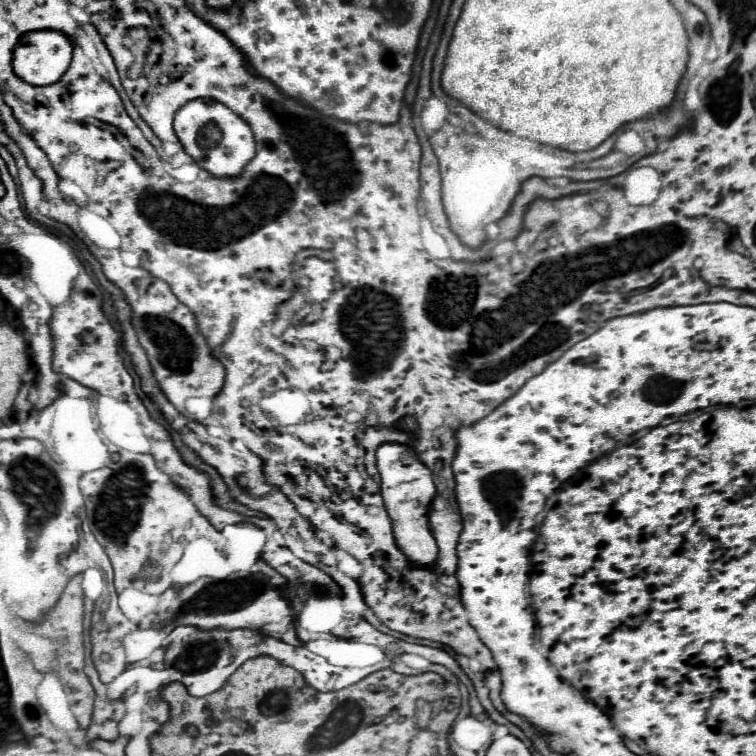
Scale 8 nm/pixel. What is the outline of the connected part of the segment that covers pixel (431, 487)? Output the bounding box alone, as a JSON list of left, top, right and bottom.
[377,442,437,566]

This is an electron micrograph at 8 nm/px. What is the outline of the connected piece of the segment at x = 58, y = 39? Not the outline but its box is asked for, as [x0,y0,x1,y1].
[13,30,73,86]

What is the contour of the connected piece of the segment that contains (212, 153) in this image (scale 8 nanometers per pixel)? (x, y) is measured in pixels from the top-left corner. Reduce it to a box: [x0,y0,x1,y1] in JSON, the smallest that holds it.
[173,98,255,178]

